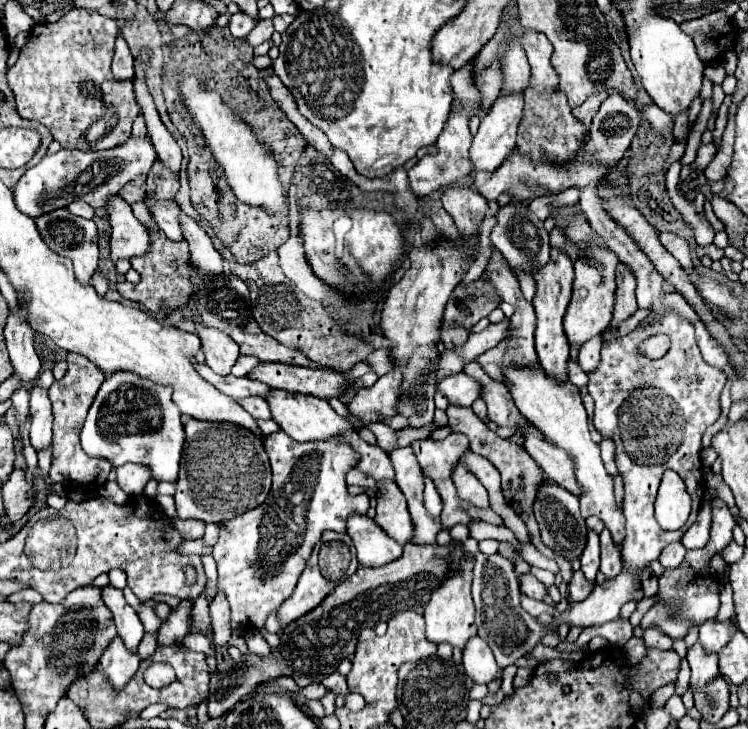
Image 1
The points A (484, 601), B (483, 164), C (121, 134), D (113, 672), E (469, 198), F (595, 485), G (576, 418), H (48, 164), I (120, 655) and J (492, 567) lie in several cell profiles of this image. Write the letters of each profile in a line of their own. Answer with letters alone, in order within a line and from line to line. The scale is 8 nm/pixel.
A J
B
C
D I
E
F G
H

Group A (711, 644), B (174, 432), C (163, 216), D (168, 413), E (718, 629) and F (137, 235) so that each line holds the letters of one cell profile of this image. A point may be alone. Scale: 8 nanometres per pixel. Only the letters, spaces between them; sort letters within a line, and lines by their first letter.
A E
B D
C
F

